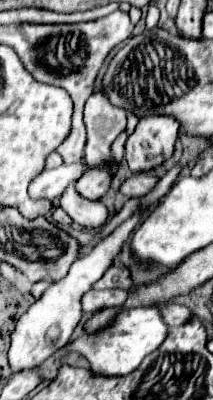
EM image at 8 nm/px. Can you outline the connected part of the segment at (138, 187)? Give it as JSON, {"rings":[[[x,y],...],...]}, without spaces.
{"rings":[[[134,174],[122,184],[120,192],[126,196],[144,196],[146,192],[150,192],[158,184],[158,180],[160,178],[154,174]]]}

